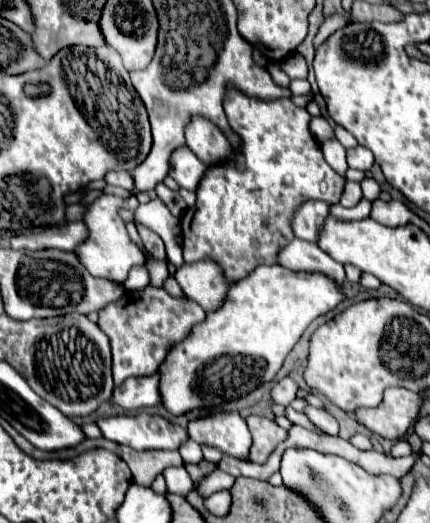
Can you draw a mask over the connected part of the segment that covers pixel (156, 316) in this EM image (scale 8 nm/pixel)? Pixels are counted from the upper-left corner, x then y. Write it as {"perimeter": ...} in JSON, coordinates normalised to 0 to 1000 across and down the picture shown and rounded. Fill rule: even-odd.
{"perimeter":[[[340,549],[330,556],[293,556],[270,579],[256,579],[251,587],[242,587],[233,595],[233,614],[228,621],[237,625],[237,633],[247,633],[247,641],[256,644],[256,660],[260,660],[260,709],[265,709],[265,736],[284,736],[288,725],[298,721],[340,721],[340,717],[358,717],[372,702],[372,694],[381,690],[391,667],[409,656],[423,652],[442,625],[465,618],[474,610],[479,595],[470,587],[460,587],[460,579],[442,576],[442,568],[423,564],[423,572],[405,572],[405,564],[395,564],[381,549]]]}

